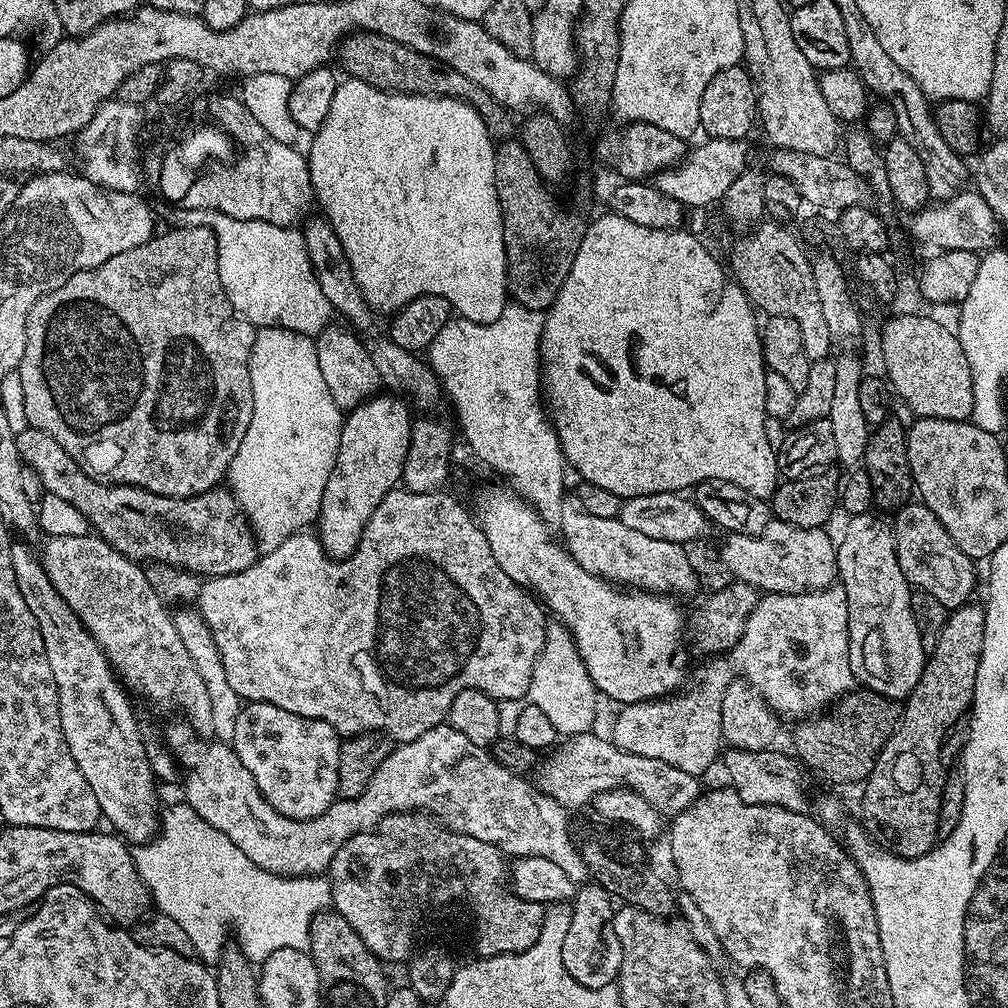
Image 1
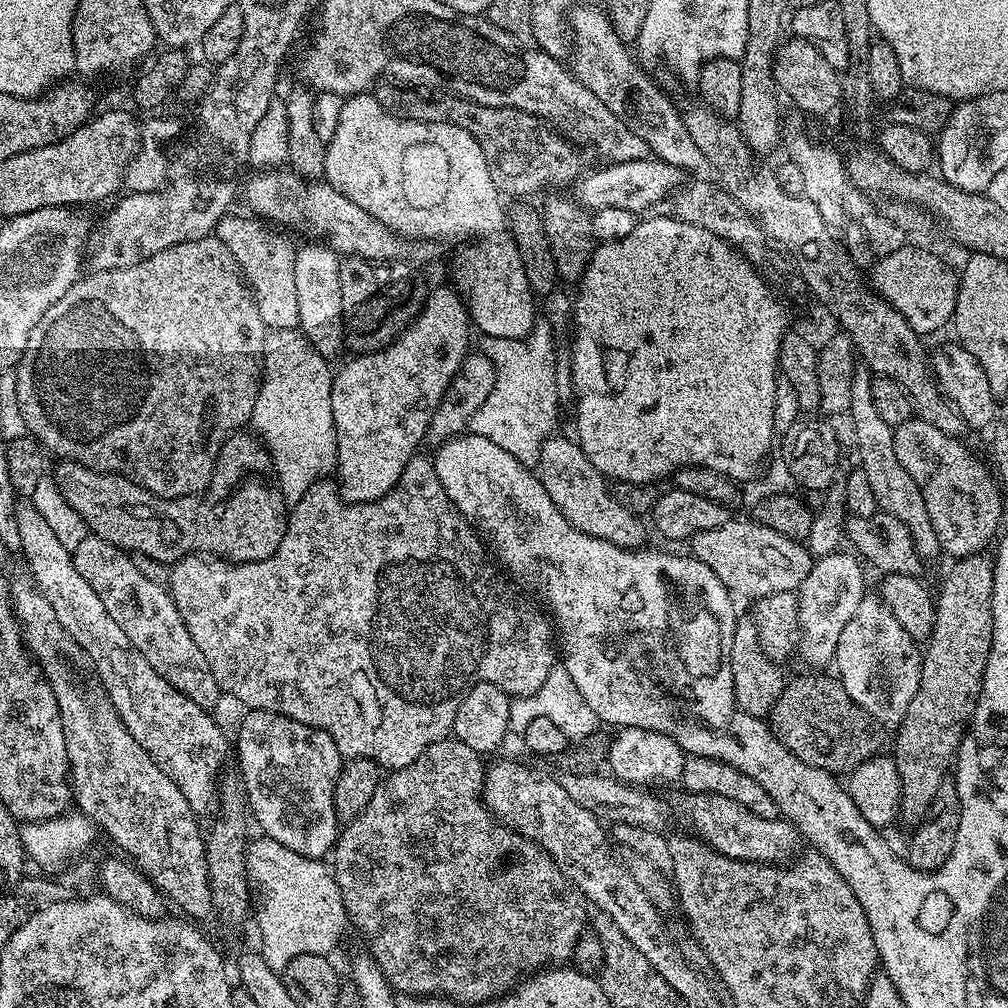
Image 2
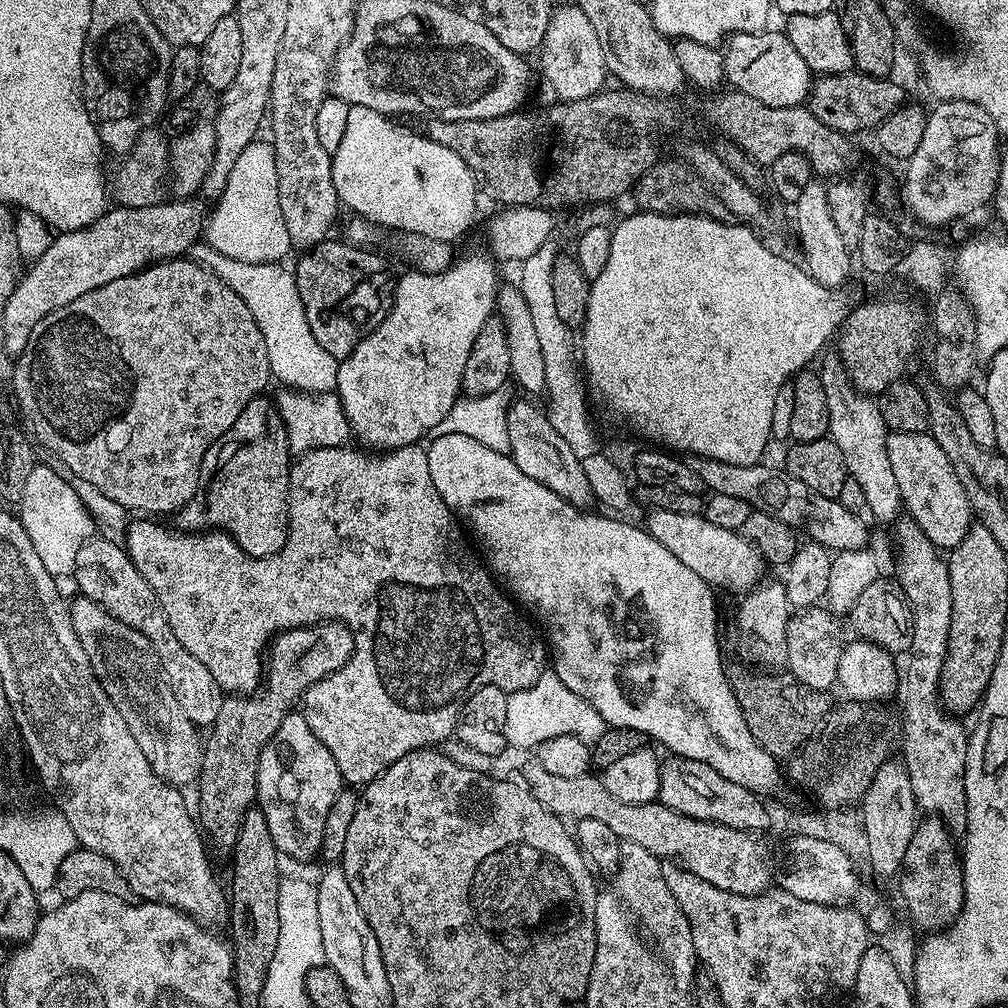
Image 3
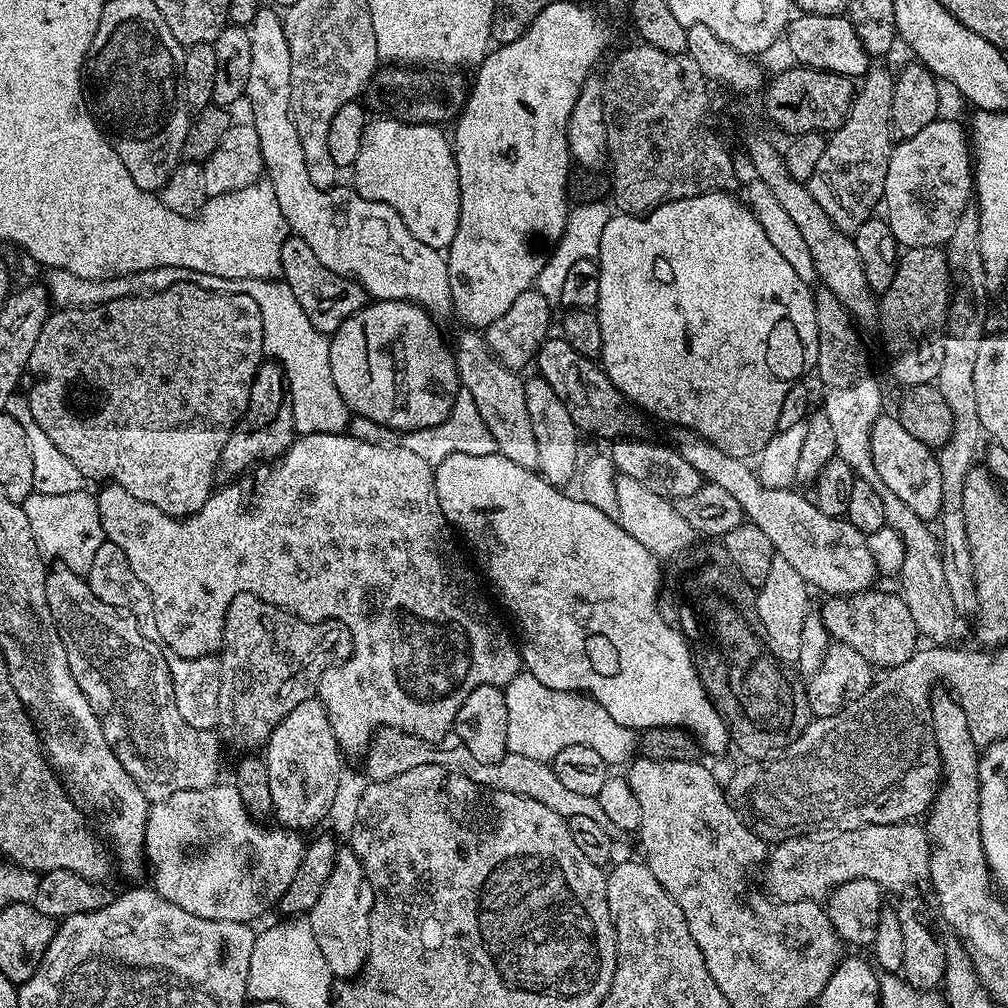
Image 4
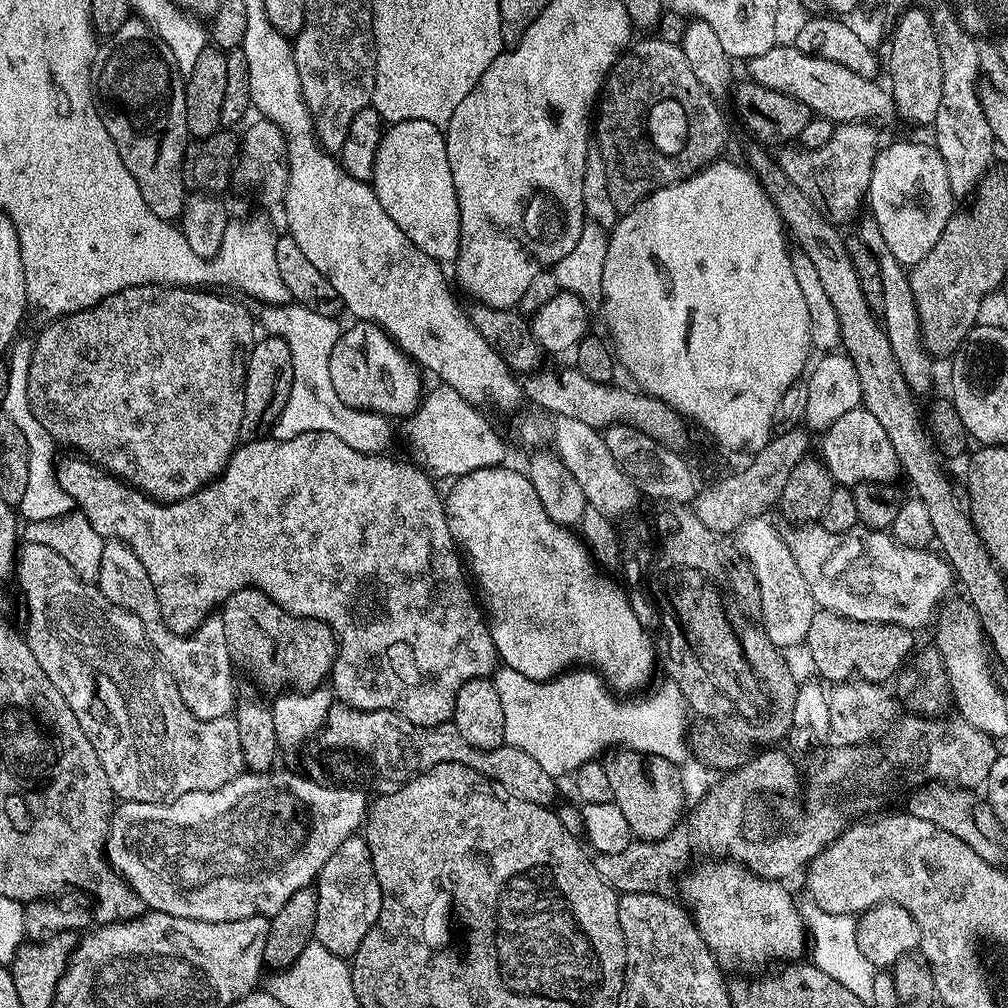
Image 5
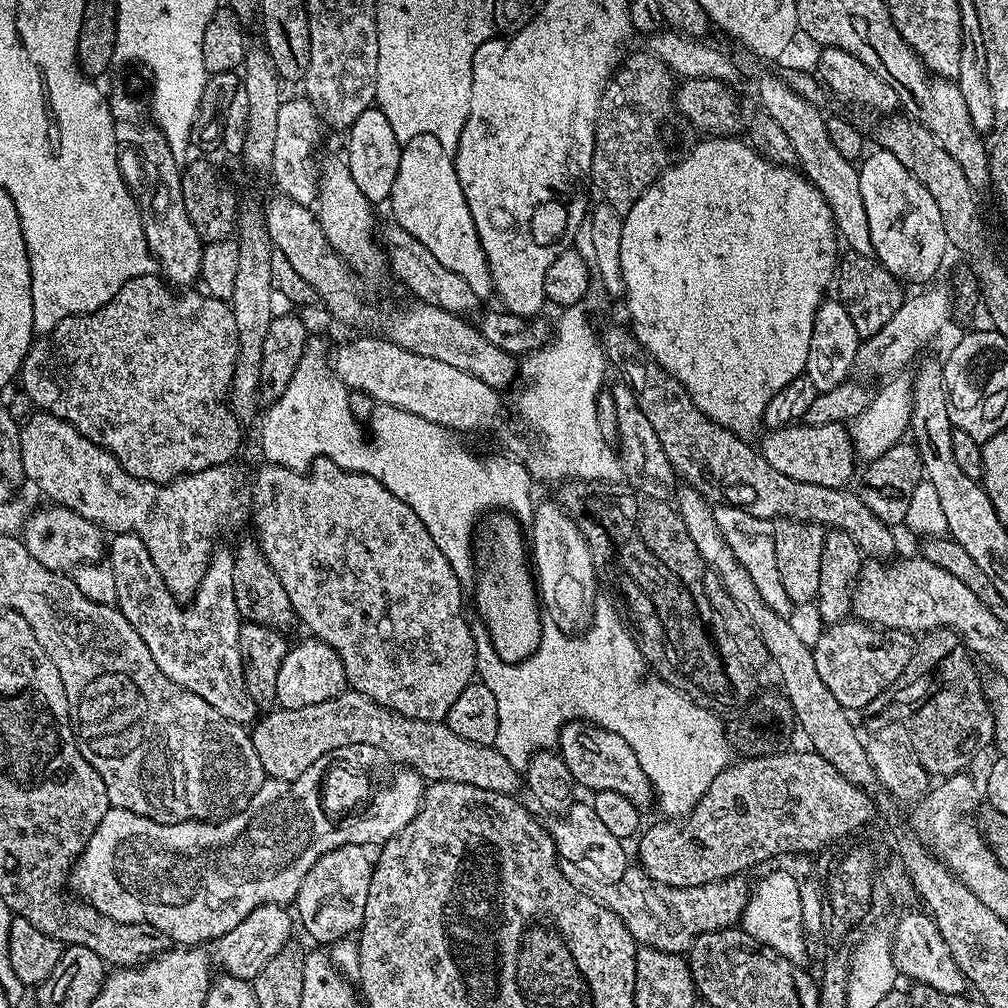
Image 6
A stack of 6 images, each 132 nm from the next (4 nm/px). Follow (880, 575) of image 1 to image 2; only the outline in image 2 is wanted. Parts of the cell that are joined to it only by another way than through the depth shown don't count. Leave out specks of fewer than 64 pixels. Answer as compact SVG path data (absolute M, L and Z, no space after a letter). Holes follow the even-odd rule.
M866 596L859 603L858 610L843 627L838 638L838 646L833 656L833 665L836 664L835 673L846 694L850 695L856 705L862 706L868 716L879 725L899 727L903 723L906 710L913 701L921 681L921 662L923 660L921 649L915 644L912 636L901 626L892 612L878 596Z

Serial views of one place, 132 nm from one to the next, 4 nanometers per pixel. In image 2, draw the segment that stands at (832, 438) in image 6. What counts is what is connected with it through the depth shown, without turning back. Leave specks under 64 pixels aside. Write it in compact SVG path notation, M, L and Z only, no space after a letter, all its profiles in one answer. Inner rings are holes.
M913 418L902 422L894 430L894 454L898 454L898 462L906 466L906 474L914 478L918 490L922 490L922 502L926 502L926 514L930 514L930 526L934 526L934 534L940 543L943 555L959 558L975 556L983 553L988 543L997 539L1001 531L1000 515L1004 512L1004 504L1000 485L993 473L964 445L963 439L942 434L940 430L930 426L930 422Z

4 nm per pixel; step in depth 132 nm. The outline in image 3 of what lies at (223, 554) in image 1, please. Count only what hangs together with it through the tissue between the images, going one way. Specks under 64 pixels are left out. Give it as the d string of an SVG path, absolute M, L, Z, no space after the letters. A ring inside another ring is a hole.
M259 396L249 402L238 422L230 426L232 440L240 442L240 452L220 468L220 476L212 480L212 488L208 488L208 516L184 516L184 529L186 532L202 532L205 530L219 530L227 532L238 542L238 546L251 556L273 556L286 546L288 541L288 502L285 499L288 491L288 470L290 467L290 449L286 426L280 418L275 403Z

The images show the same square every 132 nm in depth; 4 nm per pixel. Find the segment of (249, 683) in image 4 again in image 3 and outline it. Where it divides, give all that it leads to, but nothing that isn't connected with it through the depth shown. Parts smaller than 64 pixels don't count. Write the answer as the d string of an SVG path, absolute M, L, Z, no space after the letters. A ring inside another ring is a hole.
M338 620L288 628L277 632L266 649L262 687L251 694L225 695L222 710L218 710L218 718L210 725L212 733L206 736L198 781L198 820L209 841L212 839L224 850L231 850L236 845L242 818L256 804L256 771L262 750L278 726L282 726L282 718L293 711L292 703L295 700L297 703L316 681L337 672L350 659L354 649L356 639L352 631Z

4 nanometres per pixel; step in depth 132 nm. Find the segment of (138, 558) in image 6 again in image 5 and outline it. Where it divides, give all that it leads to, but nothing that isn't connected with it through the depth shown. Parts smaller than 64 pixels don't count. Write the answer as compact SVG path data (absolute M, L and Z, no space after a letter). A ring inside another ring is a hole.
M105 539L98 587L101 594L110 598L110 602L138 617L145 630L154 637L172 673L172 679L182 694L182 702L196 715L197 721L222 718L237 707L236 684L232 681L234 661L232 651L228 648L224 623L220 621L219 615L209 616L204 627L193 635L175 636L164 624L156 588L150 582L150 574L146 574L146 566L142 566L138 554L134 554L134 550L130 550L120 540Z

